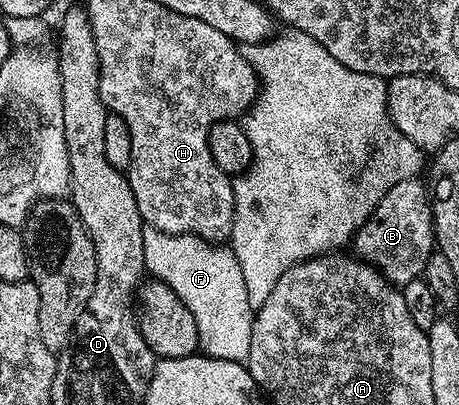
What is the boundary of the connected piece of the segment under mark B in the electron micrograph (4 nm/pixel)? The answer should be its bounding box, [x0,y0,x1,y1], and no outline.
[352,177,435,288]

